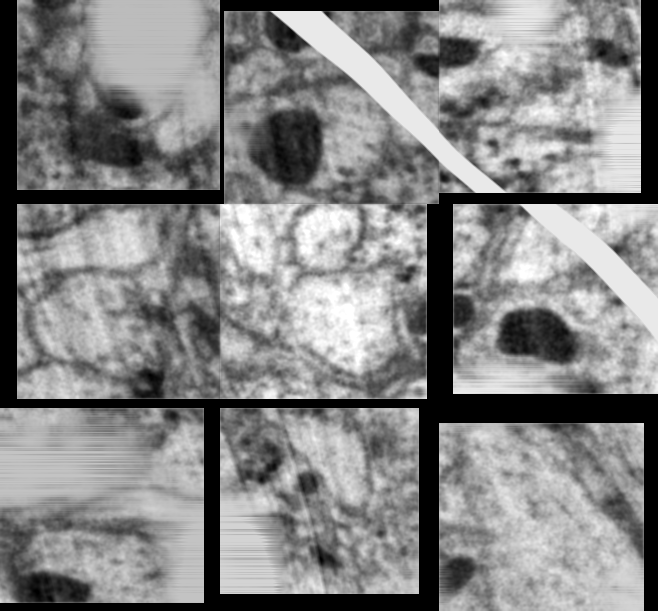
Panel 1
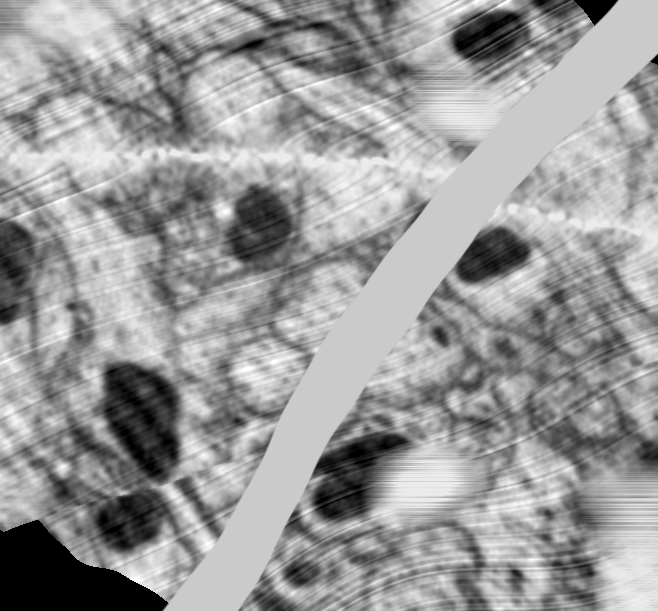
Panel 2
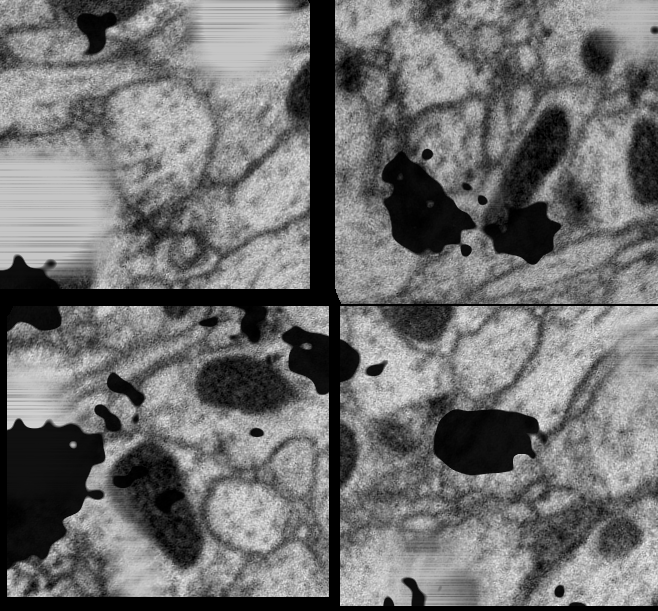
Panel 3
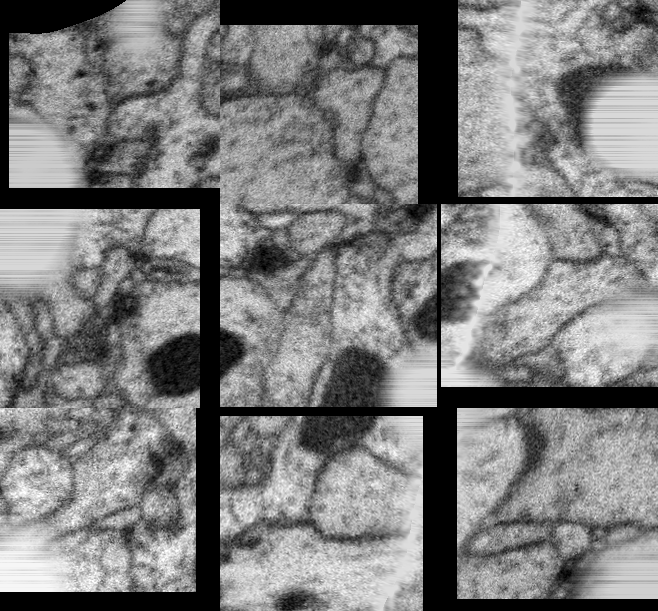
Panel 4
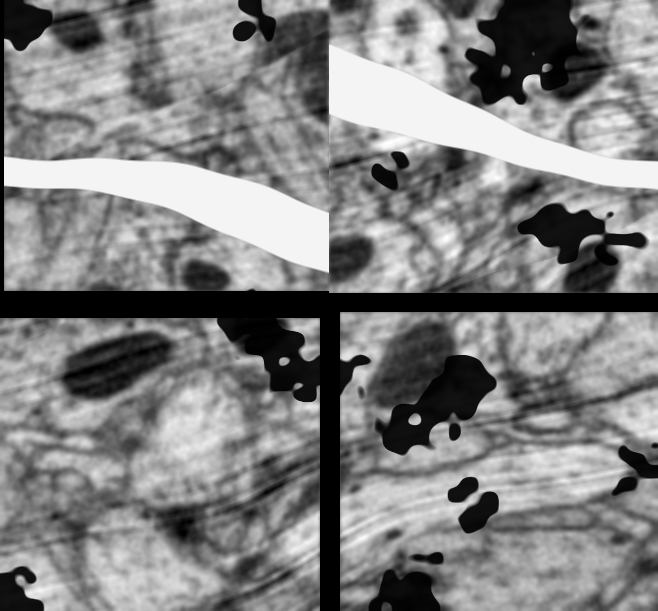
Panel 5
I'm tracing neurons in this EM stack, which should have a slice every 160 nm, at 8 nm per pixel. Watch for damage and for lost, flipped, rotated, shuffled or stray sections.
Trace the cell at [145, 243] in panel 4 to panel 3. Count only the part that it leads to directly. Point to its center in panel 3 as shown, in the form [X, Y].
[250, 517]

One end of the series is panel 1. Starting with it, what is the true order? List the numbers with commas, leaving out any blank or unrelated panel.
1, 2, 3, 5, 4

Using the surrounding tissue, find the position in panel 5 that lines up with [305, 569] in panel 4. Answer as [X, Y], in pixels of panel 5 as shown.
[356, 501]

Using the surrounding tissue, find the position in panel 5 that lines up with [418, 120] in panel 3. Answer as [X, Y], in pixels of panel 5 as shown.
[388, 243]

